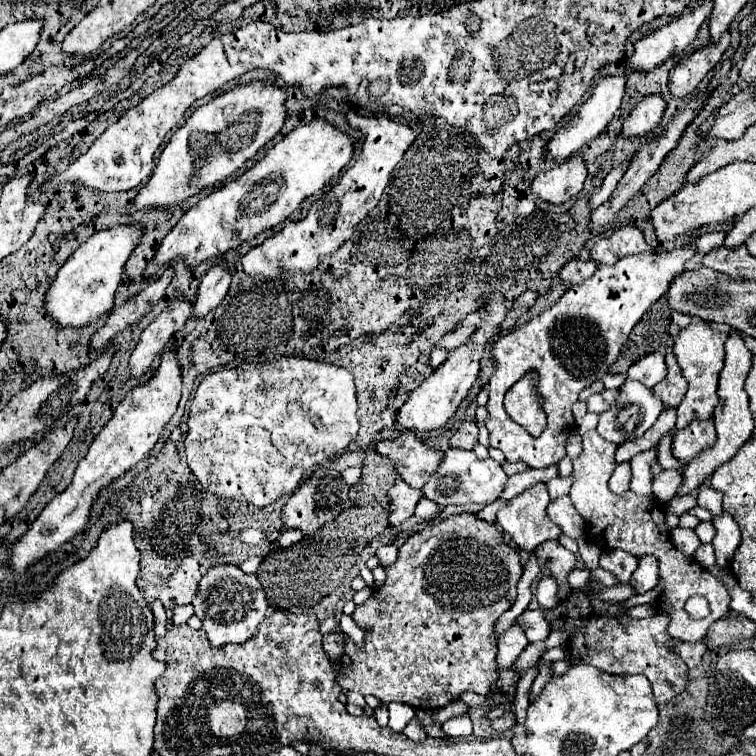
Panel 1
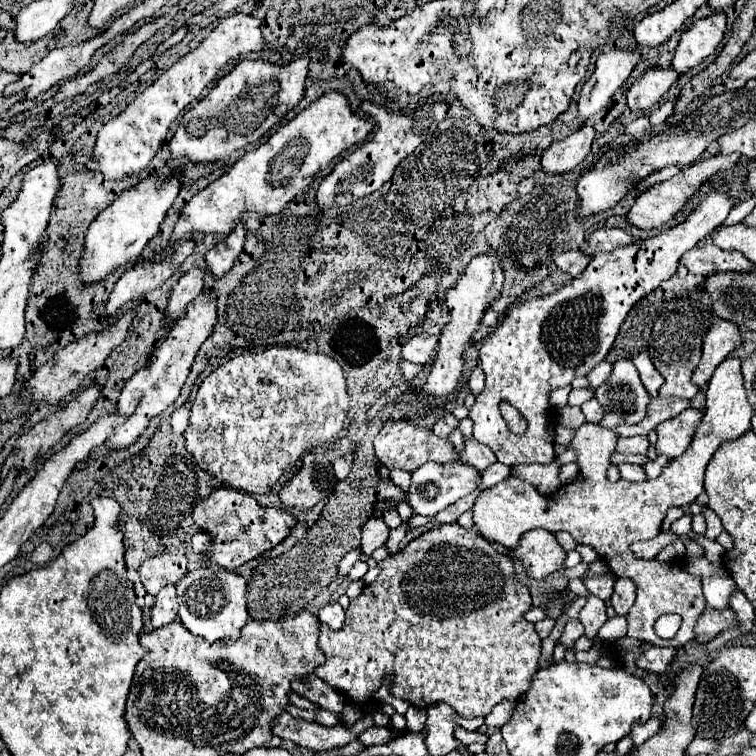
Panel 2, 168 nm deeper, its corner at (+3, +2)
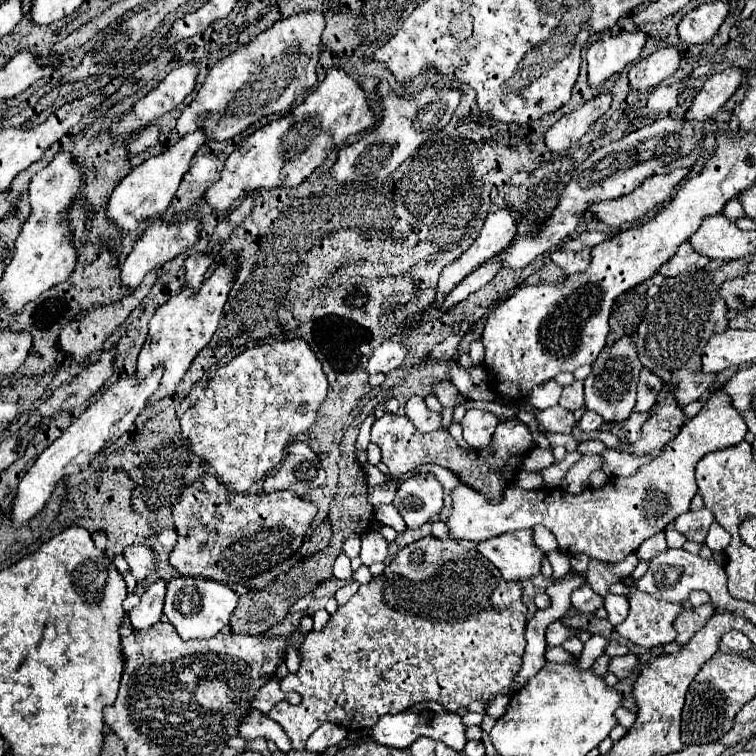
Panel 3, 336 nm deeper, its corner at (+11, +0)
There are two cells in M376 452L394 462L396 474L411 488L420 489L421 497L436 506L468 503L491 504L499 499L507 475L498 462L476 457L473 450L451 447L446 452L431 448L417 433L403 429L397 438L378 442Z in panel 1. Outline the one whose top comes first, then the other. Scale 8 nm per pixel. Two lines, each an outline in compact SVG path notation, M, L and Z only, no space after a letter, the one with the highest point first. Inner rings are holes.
M406 429L397 438L378 442L375 450L392 460L396 474L415 489L426 485L445 456L444 451L431 448L417 433Z
M451 447L445 452L443 461L434 471L426 485L420 489L421 497L434 502L436 506L460 505L468 503L491 504L499 499L507 482L507 475L498 462L488 457L476 457L473 450Z

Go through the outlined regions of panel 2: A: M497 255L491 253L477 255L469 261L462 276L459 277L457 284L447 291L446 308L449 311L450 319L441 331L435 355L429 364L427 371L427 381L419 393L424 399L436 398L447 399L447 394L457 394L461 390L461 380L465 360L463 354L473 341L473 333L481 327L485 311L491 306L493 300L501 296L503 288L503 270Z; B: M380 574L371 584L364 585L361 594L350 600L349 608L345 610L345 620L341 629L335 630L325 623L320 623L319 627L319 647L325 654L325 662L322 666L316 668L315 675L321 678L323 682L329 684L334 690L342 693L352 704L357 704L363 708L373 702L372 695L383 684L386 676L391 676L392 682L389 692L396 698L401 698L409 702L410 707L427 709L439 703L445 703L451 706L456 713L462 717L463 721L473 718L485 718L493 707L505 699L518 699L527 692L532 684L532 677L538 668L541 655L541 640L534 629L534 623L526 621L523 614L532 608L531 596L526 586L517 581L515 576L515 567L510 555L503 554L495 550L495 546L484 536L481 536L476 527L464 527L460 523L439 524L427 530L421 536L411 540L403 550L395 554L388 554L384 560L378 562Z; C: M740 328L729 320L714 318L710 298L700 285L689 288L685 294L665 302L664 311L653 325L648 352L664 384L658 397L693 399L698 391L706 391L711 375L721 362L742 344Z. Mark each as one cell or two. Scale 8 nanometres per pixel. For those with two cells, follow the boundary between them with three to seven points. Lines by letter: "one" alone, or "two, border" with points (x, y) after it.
A: one
B: one
C: two, border (714, 318), (702, 337), (699, 359), (691, 373), (690, 379), (698, 390)

